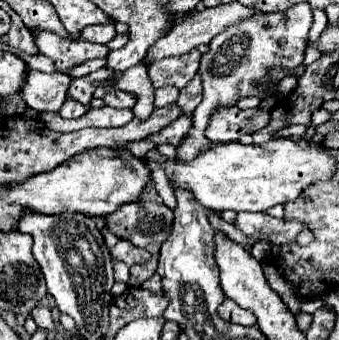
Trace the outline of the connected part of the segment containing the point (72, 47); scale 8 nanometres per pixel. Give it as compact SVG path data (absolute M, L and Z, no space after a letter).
M31 30L35 38L35 46L41 54L49 56L61 72L79 66L91 58L105 58L109 48L93 42L71 42L69 38L61 38L49 30Z

